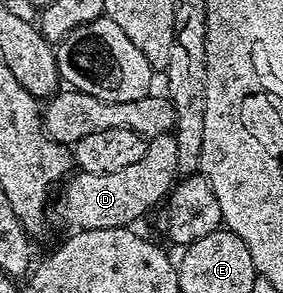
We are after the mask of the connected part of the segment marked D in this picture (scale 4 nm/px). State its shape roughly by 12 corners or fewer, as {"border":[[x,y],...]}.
{"border":[[178,140],[146,142],[116,173],[70,174],[55,199],[73,231],[136,224],[178,182]]}

